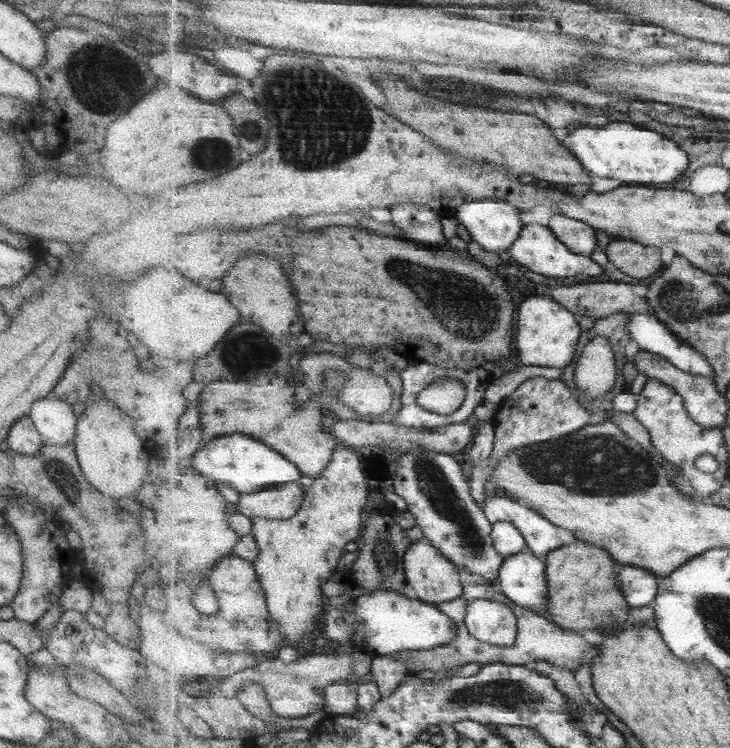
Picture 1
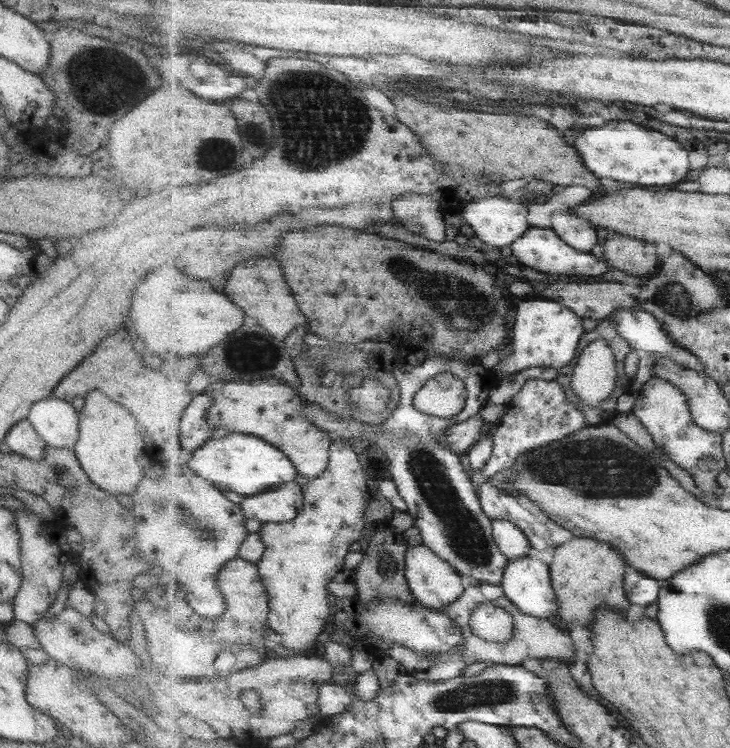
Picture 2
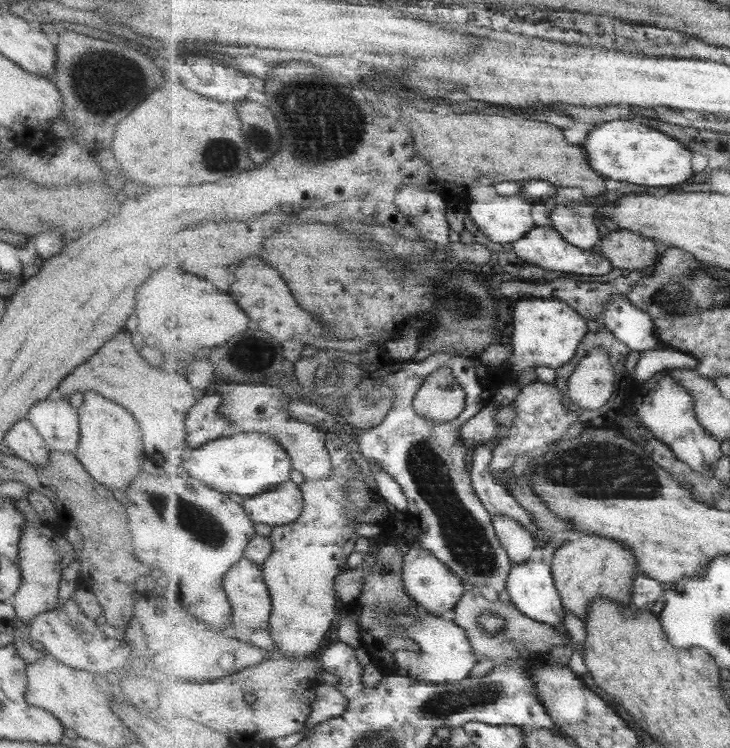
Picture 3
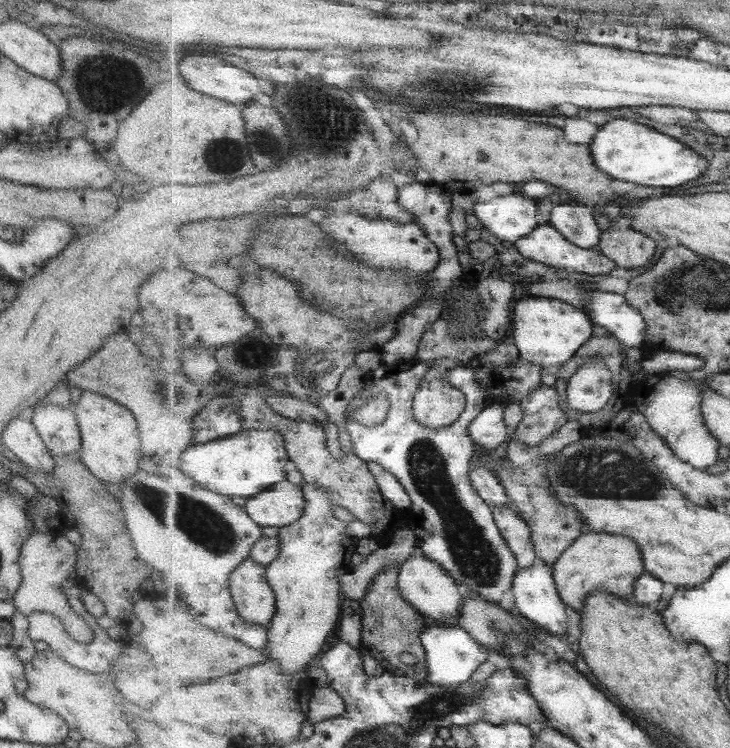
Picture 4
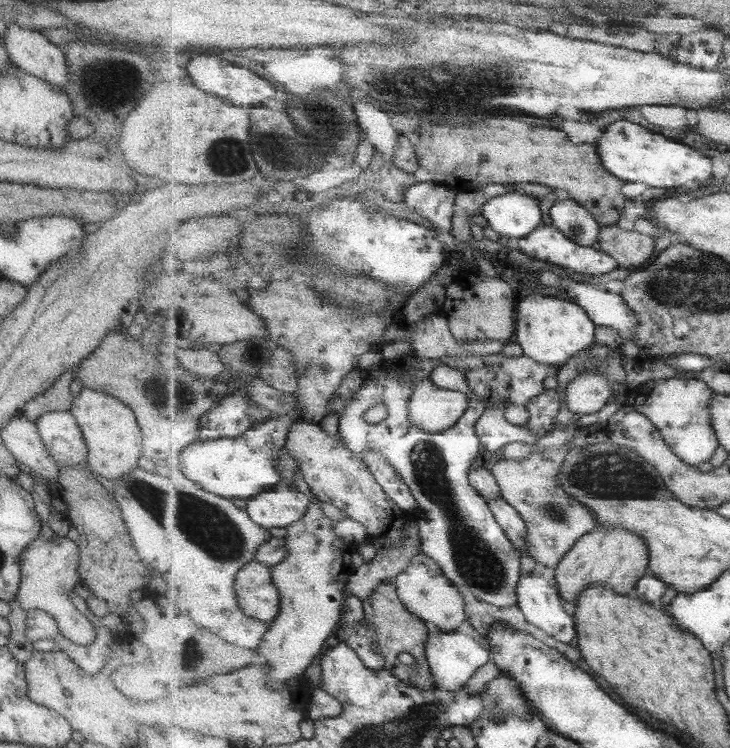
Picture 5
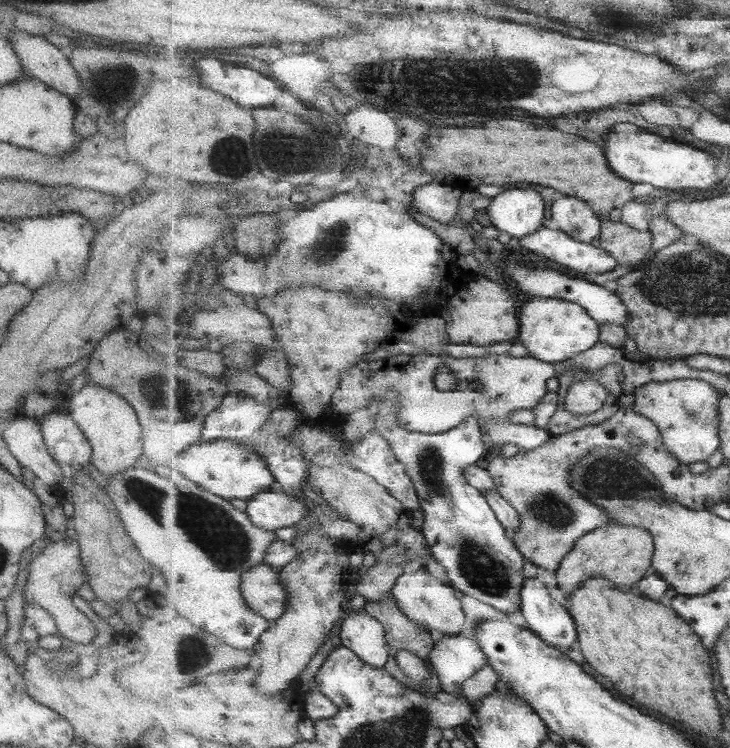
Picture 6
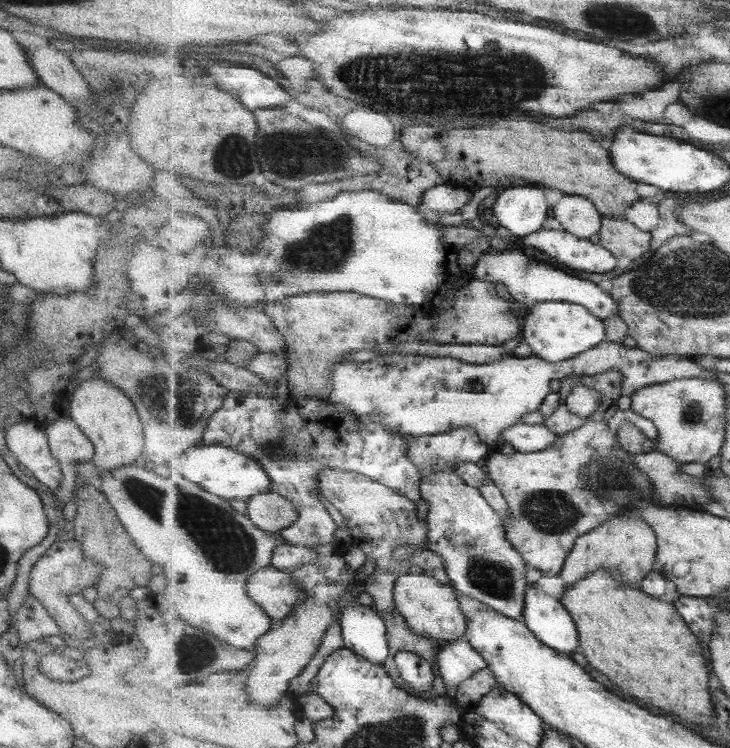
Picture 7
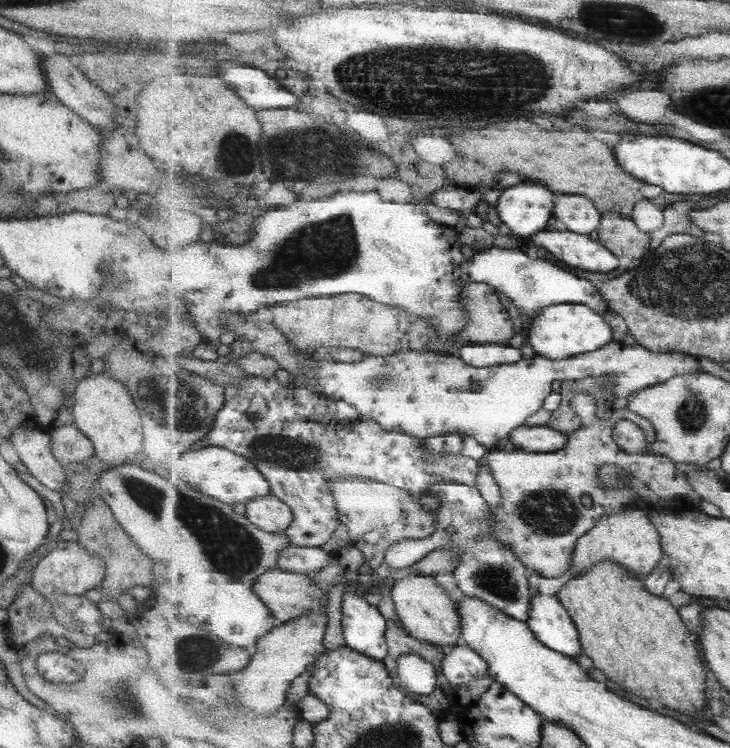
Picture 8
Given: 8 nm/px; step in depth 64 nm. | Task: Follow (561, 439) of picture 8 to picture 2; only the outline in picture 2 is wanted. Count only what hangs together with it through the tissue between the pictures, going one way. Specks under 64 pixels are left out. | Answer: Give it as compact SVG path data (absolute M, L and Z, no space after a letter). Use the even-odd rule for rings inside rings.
M476 415L469 421L450 426L445 437L437 441L446 442L446 446L462 455L463 452L468 452L485 433L492 432L495 428L493 424L485 423L480 415Z

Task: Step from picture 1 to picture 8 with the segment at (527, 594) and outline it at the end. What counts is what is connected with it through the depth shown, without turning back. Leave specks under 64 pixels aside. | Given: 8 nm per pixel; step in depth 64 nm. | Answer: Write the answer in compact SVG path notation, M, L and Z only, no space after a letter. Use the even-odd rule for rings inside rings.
M535 593L529 619L527 625L545 646L573 658L583 654L578 627L556 595Z

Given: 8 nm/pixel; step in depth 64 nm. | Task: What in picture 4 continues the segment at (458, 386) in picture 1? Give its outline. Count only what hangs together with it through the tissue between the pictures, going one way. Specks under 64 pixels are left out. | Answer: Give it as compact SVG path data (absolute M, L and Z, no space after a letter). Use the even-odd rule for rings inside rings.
M451 358L431 362L431 369L425 375L414 401L417 422L432 429L440 429L459 421L465 411L465 394L445 382L441 376L461 364L463 363Z

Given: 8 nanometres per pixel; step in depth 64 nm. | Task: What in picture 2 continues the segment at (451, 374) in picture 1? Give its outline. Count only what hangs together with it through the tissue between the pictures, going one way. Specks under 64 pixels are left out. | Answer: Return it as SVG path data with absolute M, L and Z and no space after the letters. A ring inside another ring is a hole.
M435 357L427 358L418 366L407 363L395 369L393 374L402 390L399 407L391 419L383 424L385 436L369 445L374 445L378 453L386 454L389 459L391 480L399 487L399 494L408 504L407 513L414 519L423 544L431 547L444 561L450 562L460 575L485 581L485 584L502 586L510 559L495 542L494 523L483 510L471 476L465 472L465 458L446 446L446 442L437 441L445 437L450 426L469 421L488 404L489 390L497 383L493 370L485 370L481 364L465 365L454 358ZM445 372L455 374L456 378L465 382L467 402L463 412L447 419L417 411L415 395L429 380Z

